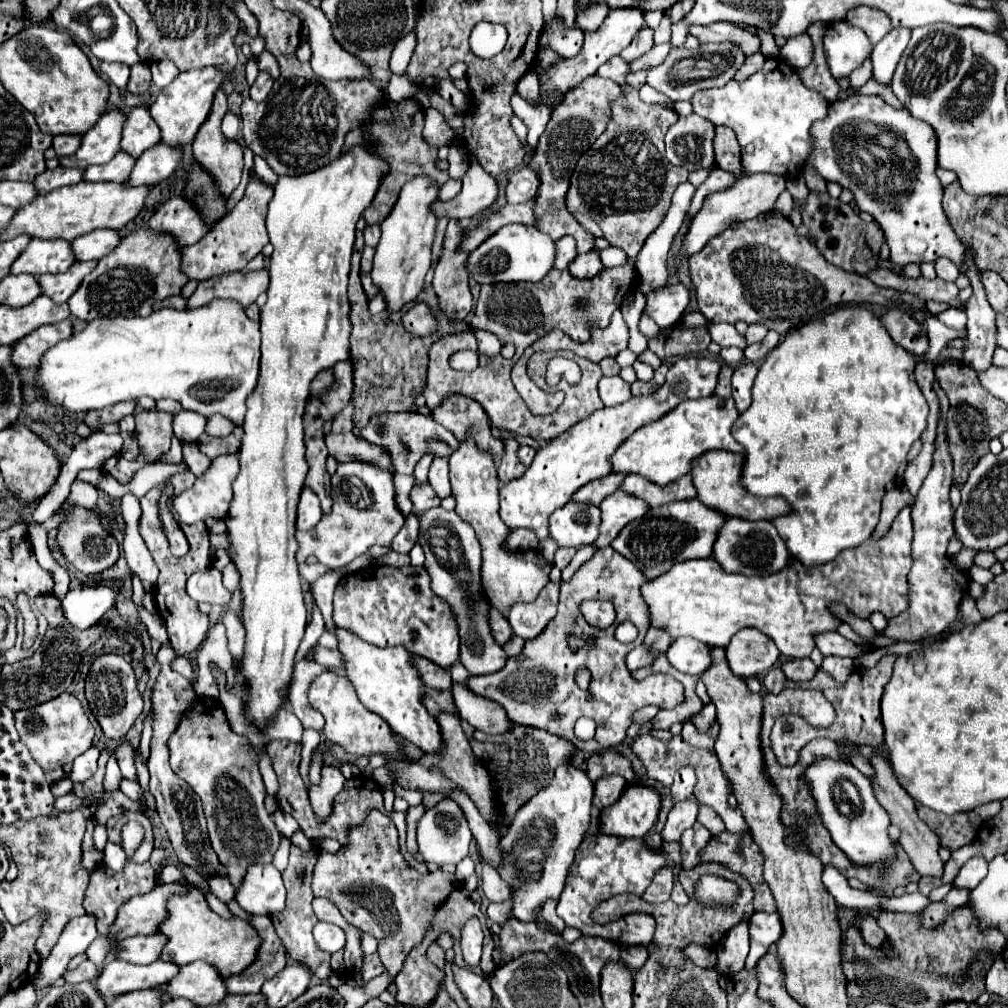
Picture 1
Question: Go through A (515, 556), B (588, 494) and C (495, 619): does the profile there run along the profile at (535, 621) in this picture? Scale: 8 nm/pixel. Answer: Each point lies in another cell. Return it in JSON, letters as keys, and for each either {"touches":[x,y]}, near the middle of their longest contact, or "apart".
{"A":{"touches":[529,602]},"B":"apart","C":{"touches":[510,625]}}

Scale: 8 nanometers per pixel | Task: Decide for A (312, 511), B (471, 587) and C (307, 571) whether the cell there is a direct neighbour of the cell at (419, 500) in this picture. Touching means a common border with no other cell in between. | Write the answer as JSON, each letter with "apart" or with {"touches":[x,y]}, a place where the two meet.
{"A":"apart","B":{"touches":[429,510]},"C":"apart"}

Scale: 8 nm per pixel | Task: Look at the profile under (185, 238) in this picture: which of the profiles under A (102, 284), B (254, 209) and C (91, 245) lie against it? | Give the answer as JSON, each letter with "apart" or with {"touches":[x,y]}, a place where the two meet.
{"A":{"touches":[166,232]},"B":{"touches":[198,239]},"C":"apart"}

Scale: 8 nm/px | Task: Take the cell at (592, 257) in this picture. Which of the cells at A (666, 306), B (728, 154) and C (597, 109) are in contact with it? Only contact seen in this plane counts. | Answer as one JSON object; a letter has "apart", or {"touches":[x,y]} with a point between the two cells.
{"A":"apart","B":"apart","C":{"touches":[586,251]}}

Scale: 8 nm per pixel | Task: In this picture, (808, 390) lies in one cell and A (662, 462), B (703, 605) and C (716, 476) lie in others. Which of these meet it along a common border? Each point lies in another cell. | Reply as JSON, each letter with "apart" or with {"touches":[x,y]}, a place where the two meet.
{"A":{"touches":[734,437]},"B":{"touches":[829,560]},"C":{"touches":[762,495]}}

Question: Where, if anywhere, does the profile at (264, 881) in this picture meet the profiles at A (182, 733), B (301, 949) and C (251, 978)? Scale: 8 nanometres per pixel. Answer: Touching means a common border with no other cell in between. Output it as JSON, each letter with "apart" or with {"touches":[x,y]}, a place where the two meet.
{"A":{"touches":[246,869]},"B":{"touches":[285,895]},"C":{"touches":[261,914]}}

